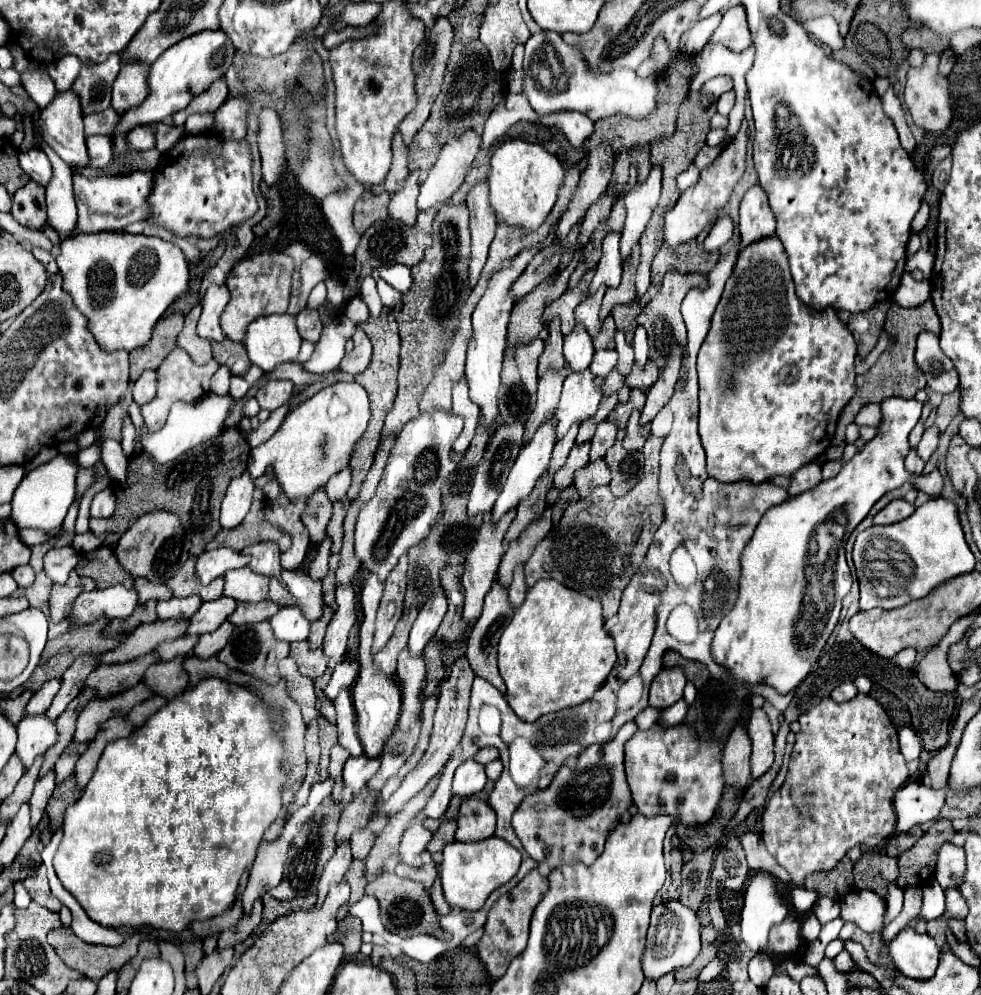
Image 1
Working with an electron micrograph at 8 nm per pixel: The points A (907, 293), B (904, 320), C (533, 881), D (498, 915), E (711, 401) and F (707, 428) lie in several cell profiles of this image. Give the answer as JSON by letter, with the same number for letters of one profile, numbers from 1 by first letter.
{"A":1,"B":2,"C":3,"D":3,"E":4,"F":4}

